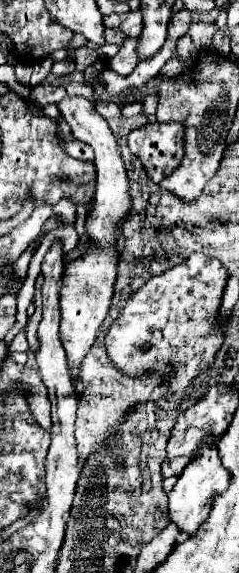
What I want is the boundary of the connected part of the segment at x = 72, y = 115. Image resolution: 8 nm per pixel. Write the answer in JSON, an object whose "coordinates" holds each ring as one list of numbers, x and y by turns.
{"coordinates":[[64,98,58,102,58,108,62,112,62,118,70,124,72,134,76,140,88,144,94,150,94,164,96,164,96,196,94,196,94,210,90,218,86,220,86,232,92,238,92,244,88,246,86,254,80,260,74,260,68,264,64,274,64,284,60,290,60,310,62,310,62,324,60,324,60,338,62,346,68,354,68,366,72,374,78,374,80,360,94,344,94,338,98,336,98,328,102,320,106,318,106,312,110,308,114,280,116,280,116,266,118,266,118,254,120,244,114,236,114,226,124,222,124,216,130,214,130,196,128,196,128,178,126,170,118,152,116,138,112,136,106,120,96,112,94,104,86,98]]}

